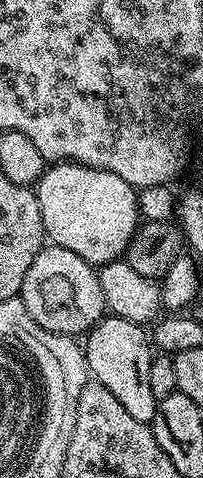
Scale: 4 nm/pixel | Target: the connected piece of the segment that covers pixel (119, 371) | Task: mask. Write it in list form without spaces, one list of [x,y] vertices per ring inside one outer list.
[[[112,314],[104,315],[100,322],[86,333],[85,355],[87,357],[87,371],[93,377],[94,383],[105,386],[105,390],[109,390],[109,394],[113,394],[113,398],[117,398],[117,402],[121,402],[121,406],[125,406],[127,413],[133,418],[137,418],[137,422],[150,424],[155,416],[157,403],[153,398],[153,390],[149,386],[149,366],[151,365],[153,348],[149,343],[148,333],[146,336],[142,331],[144,329],[140,325],[124,317]]]

